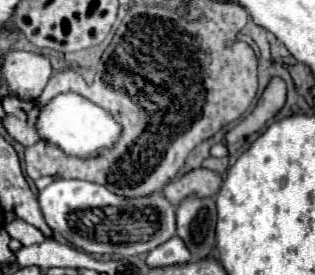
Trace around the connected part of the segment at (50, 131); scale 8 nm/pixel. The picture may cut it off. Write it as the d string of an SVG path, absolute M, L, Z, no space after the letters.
M64 93L54 97L38 117L38 133L40 139L46 139L52 145L58 145L66 155L78 157L94 157L102 147L112 147L118 139L120 125L98 105L76 95Z

